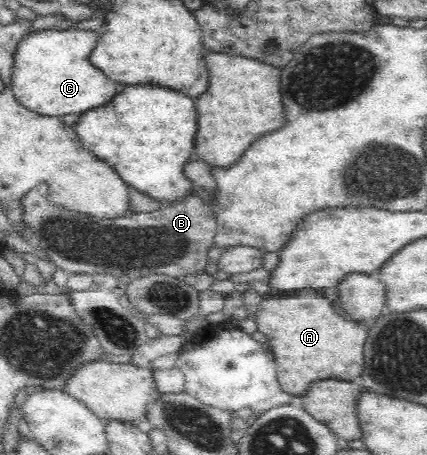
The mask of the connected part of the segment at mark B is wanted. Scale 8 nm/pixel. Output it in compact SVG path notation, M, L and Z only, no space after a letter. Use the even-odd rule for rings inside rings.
M40 183L24 196L22 203L25 207L25 222L31 226L31 234L35 235L36 243L42 246L57 268L63 269L63 266L59 266L58 254L68 260L66 264L76 264L76 268L78 264L90 266L90 262L96 258L96 264L102 268L118 266L122 272L126 272L126 276L130 276L130 280L138 278L140 262L146 262L152 272L172 279L184 279L184 276L190 274L199 275L208 266L208 251L214 244L217 217L213 208L196 195L180 198L158 211L98 220L56 209L48 201L47 190L47 185ZM100 248L104 256L100 256ZM116 254L120 260L116 260Z

